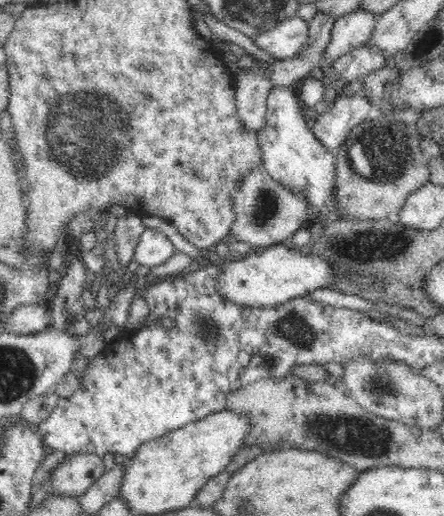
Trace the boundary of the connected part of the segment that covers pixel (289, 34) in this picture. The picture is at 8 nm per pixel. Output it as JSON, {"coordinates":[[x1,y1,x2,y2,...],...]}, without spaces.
{"coordinates":[[300,16,275,23,268,31,253,38,260,49,274,55,275,59,287,60,299,56,307,45,309,23]]}

